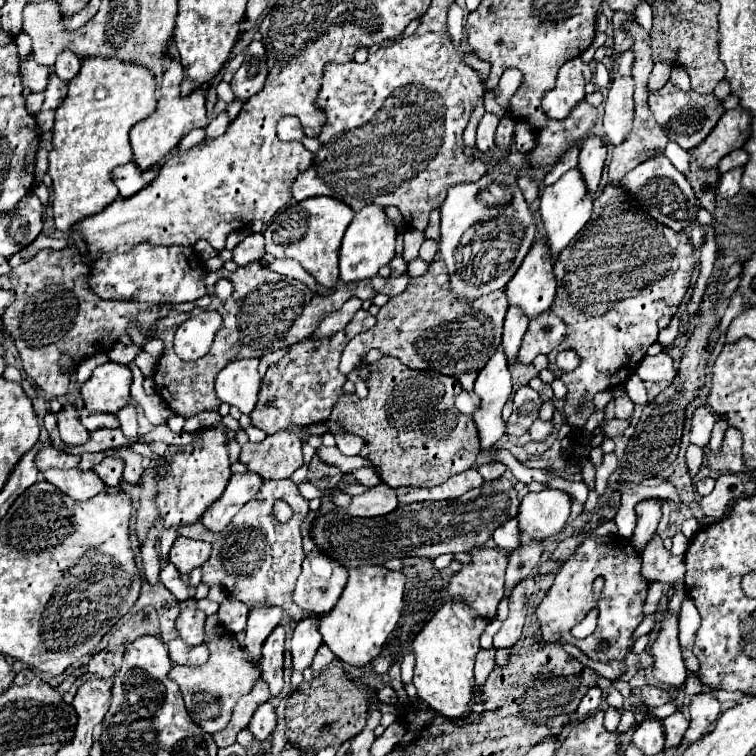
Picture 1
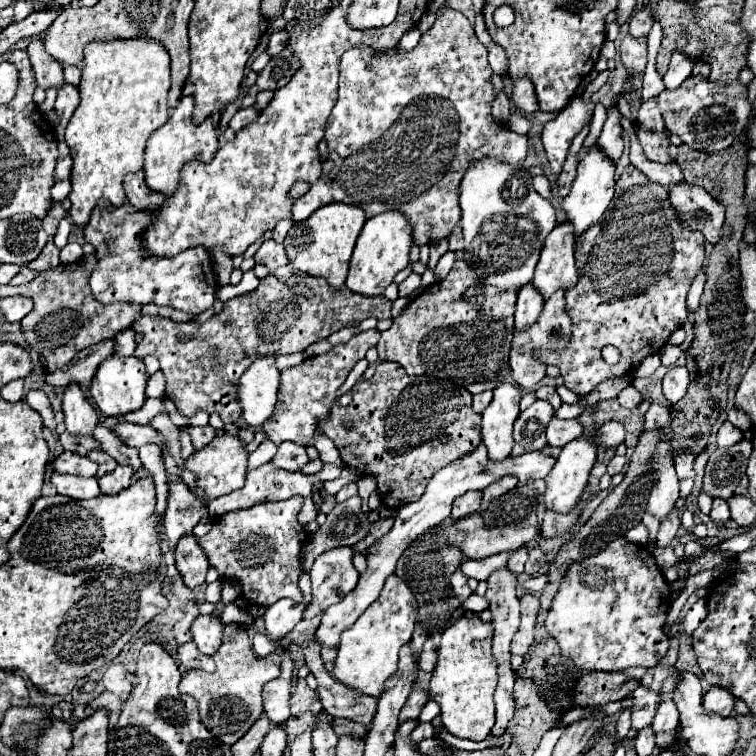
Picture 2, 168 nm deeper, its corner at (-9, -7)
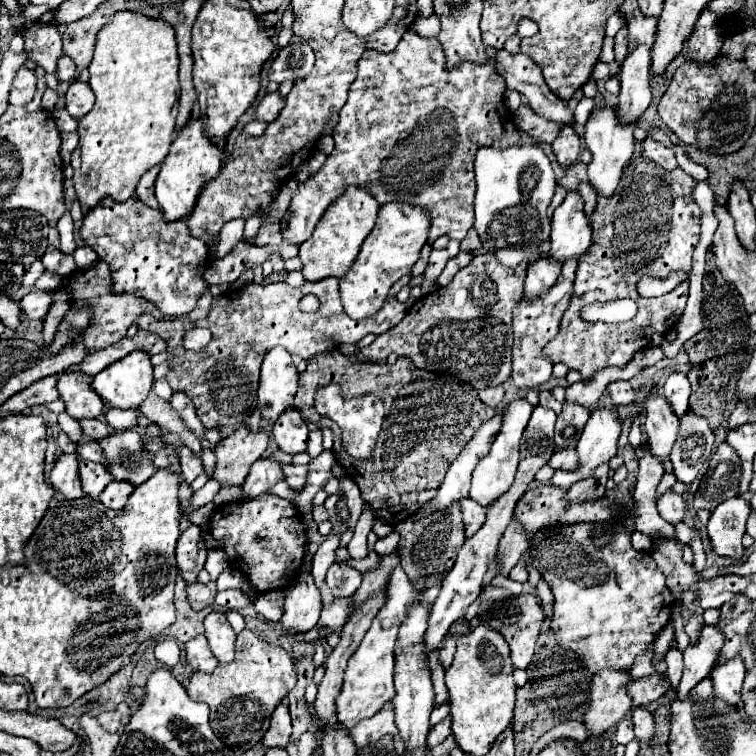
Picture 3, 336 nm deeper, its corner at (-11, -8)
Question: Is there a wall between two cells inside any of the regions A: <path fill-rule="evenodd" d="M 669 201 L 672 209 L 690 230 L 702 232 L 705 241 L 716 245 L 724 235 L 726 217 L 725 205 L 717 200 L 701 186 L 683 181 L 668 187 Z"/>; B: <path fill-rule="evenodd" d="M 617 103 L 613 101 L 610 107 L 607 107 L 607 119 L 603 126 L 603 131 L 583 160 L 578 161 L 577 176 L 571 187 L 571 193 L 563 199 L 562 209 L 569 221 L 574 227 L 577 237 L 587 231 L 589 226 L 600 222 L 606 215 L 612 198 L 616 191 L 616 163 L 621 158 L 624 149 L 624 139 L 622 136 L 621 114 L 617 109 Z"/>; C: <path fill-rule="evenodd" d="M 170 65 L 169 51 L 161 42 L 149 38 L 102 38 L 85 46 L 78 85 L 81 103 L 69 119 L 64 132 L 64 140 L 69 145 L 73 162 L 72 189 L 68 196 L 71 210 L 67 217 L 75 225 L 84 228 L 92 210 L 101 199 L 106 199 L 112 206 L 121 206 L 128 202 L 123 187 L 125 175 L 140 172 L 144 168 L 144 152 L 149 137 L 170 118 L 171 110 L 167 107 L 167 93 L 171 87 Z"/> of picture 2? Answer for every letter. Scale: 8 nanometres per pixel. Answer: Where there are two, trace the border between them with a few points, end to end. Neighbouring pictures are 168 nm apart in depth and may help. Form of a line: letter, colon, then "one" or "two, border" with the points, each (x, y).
A: one
B: two, border (596, 145), (608, 154), (615, 163)
C: one

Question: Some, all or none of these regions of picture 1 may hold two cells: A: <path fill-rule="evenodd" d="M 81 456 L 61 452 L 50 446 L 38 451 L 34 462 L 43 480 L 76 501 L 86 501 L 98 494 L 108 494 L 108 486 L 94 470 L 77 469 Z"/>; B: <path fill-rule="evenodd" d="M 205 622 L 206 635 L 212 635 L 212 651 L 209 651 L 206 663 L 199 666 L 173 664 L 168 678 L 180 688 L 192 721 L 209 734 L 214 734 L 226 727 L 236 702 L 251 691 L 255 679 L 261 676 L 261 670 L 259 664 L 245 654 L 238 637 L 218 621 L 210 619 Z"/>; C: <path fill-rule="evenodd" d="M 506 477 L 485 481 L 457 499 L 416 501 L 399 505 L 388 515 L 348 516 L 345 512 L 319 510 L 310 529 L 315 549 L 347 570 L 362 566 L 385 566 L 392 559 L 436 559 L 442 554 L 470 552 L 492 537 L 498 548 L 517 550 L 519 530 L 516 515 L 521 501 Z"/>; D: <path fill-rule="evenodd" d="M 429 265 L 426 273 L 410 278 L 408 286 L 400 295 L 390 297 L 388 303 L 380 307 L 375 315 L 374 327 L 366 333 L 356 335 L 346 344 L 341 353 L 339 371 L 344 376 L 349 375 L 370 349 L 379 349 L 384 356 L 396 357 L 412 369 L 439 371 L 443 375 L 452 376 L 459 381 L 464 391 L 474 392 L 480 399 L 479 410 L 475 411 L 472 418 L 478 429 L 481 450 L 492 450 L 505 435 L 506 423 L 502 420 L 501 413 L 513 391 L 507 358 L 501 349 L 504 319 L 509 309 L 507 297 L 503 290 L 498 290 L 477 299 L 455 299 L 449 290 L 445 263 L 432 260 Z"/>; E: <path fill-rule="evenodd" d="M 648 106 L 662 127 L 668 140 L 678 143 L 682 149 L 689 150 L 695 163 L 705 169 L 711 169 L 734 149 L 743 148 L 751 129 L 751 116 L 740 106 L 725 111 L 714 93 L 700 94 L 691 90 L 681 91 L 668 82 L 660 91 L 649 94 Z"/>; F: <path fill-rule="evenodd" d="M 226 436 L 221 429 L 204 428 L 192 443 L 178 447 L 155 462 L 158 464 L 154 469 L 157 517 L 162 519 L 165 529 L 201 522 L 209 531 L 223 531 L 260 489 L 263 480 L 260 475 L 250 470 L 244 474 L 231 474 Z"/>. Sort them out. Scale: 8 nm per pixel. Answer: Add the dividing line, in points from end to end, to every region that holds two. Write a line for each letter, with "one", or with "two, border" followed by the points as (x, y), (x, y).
A: two, border (76, 468), (61, 469), (52, 467), (48, 468), (41, 476)
B: one
C: two, border (514, 518), (512, 517), (498, 526), (492, 532), (492, 536)
D: two, border (500, 348), (489, 357), (477, 373), (473, 382), (473, 391)
E: two, border (725, 112), (719, 117), (709, 133), (689, 150)
F: two, border (231, 474), (223, 493), (204, 512), (201, 521)

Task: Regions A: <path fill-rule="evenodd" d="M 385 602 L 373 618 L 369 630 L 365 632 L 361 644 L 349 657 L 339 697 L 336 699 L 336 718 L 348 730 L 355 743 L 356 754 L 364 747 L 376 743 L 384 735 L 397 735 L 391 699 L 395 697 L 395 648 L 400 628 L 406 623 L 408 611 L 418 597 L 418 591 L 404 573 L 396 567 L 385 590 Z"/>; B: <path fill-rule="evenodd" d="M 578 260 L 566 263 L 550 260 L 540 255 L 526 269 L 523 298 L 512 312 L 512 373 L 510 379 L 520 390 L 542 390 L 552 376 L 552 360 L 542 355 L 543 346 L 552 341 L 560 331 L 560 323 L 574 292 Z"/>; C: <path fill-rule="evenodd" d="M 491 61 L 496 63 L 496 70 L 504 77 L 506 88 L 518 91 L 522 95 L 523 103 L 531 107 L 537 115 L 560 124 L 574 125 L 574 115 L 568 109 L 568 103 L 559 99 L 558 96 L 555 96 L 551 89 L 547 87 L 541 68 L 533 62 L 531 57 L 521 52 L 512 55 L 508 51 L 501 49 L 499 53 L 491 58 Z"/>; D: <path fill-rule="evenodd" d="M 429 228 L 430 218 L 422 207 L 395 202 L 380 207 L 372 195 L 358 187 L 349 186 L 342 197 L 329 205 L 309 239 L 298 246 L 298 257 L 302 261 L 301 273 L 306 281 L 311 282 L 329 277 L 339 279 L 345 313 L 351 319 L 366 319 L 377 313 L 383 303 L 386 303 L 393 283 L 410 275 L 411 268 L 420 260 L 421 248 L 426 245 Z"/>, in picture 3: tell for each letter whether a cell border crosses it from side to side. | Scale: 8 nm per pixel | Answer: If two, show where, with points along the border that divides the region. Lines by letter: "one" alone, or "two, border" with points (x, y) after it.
A: two, border (389, 703), (387, 702), (371, 716), (359, 720), (348, 730)
B: two, border (562, 264), (556, 281), (543, 294), (531, 300), (523, 298)
C: one
D: two, border (380, 207), (372, 229), (360, 244), (360, 248), (351, 266), (340, 280)

